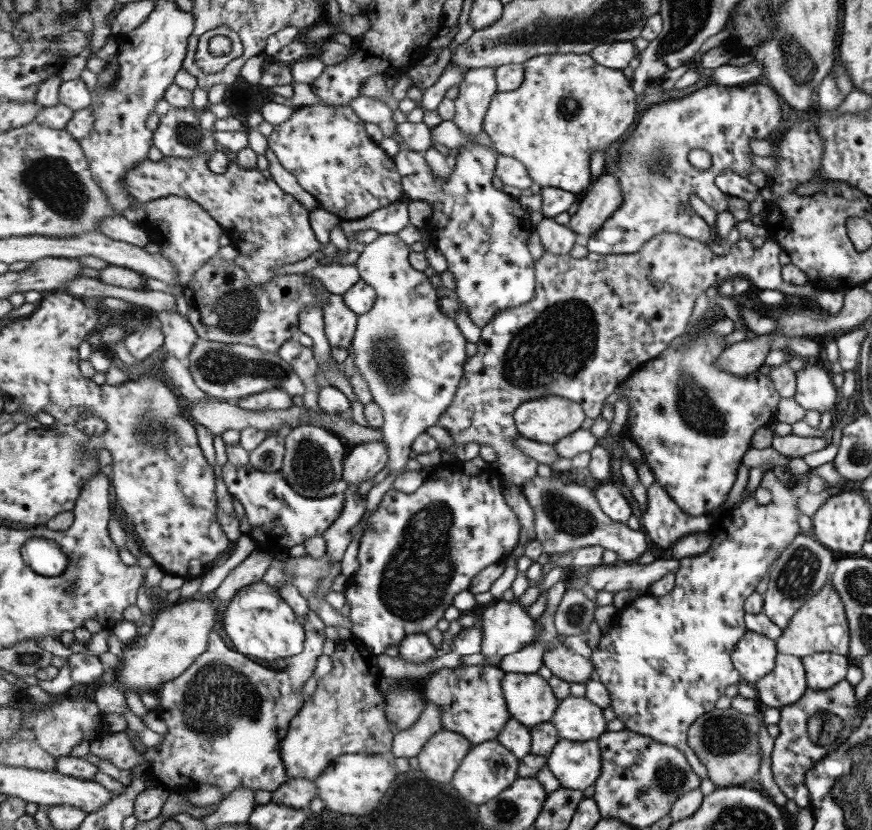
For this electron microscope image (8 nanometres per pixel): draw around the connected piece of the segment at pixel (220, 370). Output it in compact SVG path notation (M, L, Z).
M200 339L190 350L190 370L195 383L209 397L231 403L243 398L281 388L291 396L303 395L308 387L297 375L292 363L281 358L278 353L265 353L256 346L227 344Z

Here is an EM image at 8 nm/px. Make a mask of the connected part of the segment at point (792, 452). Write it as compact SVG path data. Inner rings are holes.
M773 419L772 423L769 423L767 428L770 429L772 435L771 448L777 450L777 452L783 457L788 458L802 458L805 454L815 452L825 448L827 443L824 438L801 438L801 436L794 436L789 434L788 436L779 436L775 433L775 427L778 422Z

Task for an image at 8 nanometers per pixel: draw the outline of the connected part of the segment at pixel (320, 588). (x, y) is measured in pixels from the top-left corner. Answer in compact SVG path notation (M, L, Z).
M325 552L318 559L313 559L309 555L303 557L295 557L290 561L283 562L274 562L271 565L271 568L264 574L263 582L269 583L275 588L281 588L286 584L294 584L298 588L299 592L308 600L311 609L315 609L319 616L322 618L322 621L328 626L343 626L347 629L352 630L352 620L350 617L346 617L340 610L337 610L335 607L331 606L326 599L326 596L331 592L329 589L334 576L339 576L341 574L340 562L332 562L328 552Z

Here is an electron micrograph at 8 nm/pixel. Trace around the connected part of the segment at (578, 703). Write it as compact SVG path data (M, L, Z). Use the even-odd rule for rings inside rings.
M569 696L560 699L552 723L563 739L570 741L588 741L597 739L607 733L607 720L603 714L604 707L597 706L592 699Z

